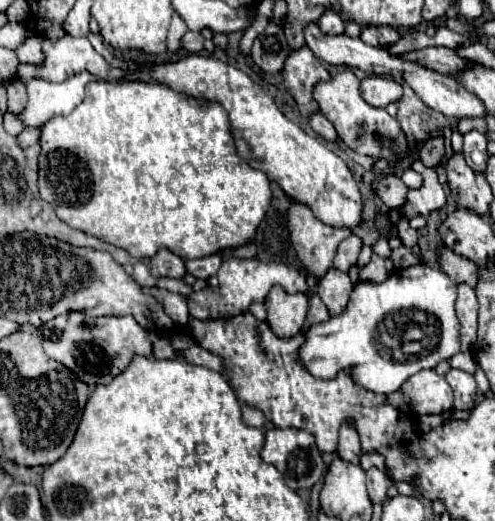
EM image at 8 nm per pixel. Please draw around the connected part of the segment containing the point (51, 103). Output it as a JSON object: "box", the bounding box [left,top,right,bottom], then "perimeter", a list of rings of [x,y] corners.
{"box":[18,71,102,127],"perimeter":[[[88,71],[72,75],[64,83],[50,83],[44,79],[32,79],[28,87],[28,105],[18,115],[24,127],[42,127],[56,115],[68,115],[84,99],[84,87],[90,81],[102,81]]]}

